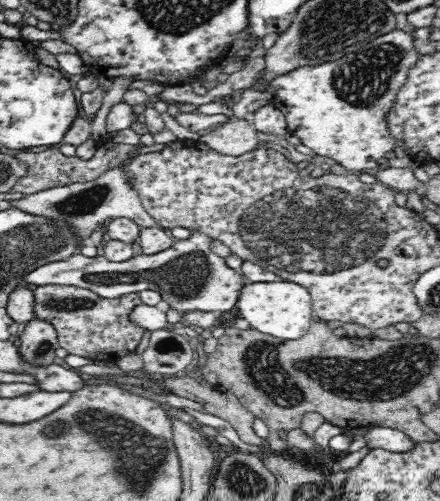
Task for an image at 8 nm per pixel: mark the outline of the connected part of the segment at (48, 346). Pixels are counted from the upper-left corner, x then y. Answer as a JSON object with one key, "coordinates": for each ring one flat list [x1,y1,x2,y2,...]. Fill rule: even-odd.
{"coordinates":[[35,315,25,323,18,338,21,342,18,350,24,360,43,367,53,364,54,350,59,347,59,343,56,328,50,322]]}

